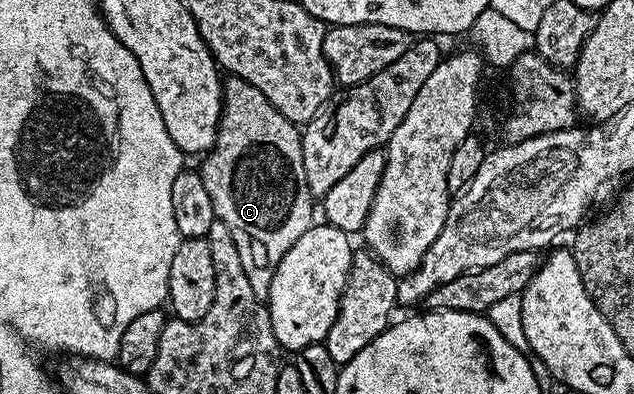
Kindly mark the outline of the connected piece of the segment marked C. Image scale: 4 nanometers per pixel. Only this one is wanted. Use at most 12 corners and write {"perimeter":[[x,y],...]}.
{"perimeter":[[227,77],[201,159],[255,298],[315,225],[302,135]]}

